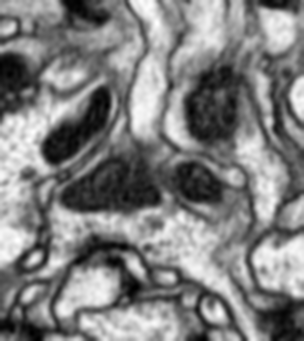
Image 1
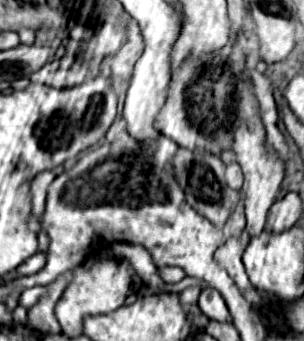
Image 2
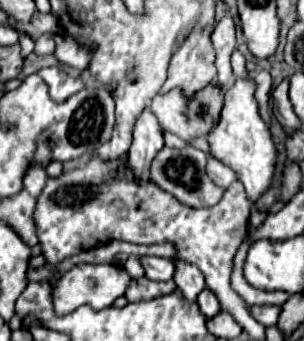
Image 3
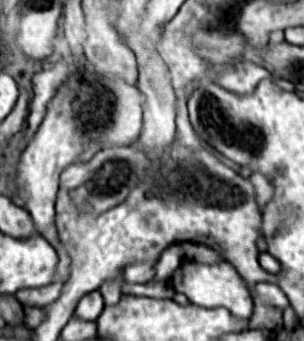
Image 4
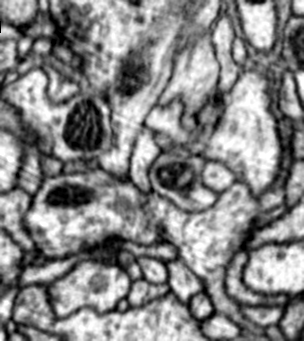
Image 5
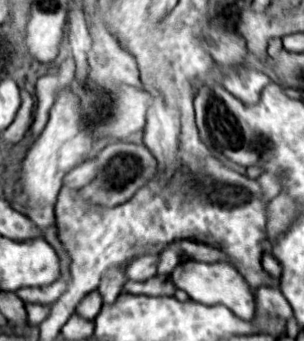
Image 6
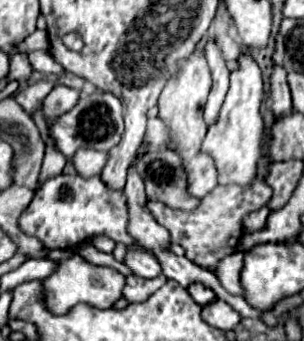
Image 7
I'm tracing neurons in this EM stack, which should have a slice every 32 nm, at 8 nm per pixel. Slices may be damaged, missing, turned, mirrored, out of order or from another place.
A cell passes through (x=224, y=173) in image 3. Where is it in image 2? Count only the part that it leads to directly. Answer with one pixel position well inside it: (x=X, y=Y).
(x=235, y=177)

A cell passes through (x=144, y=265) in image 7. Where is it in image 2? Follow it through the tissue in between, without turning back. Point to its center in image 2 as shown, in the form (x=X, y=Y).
(x=173, y=276)

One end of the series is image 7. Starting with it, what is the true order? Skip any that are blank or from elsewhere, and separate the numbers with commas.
7, 5, 3, 6, 4, 1, 2

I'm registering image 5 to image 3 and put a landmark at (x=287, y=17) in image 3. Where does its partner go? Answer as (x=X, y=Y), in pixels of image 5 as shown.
(x=287, y=14)

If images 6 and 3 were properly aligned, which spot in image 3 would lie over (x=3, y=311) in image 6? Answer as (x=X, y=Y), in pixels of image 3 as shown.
(x=302, y=314)

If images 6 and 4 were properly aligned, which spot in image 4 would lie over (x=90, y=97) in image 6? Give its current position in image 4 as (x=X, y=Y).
(x=88, y=94)

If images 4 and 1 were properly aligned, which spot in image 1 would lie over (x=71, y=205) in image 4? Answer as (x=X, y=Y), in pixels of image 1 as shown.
(x=233, y=203)

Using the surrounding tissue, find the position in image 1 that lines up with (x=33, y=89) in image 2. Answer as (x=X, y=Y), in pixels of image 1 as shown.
(x=41, y=98)

